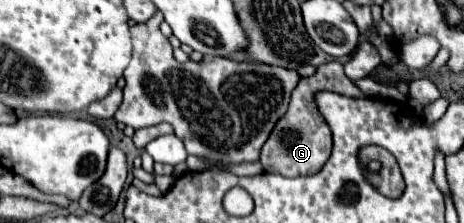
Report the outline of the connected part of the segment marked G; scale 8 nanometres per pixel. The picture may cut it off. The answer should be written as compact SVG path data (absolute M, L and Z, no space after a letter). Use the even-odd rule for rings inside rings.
M339 61L323 63L317 67L317 73L311 77L305 77L299 81L299 85L293 89L289 109L287 113L277 121L273 127L269 139L263 145L261 151L261 165L265 173L277 173L285 177L299 177L299 175L315 175L329 159L329 127L325 119L319 115L317 107L313 105L313 93L315 91L337 92L347 97L363 99L363 91L343 73L343 65Z

